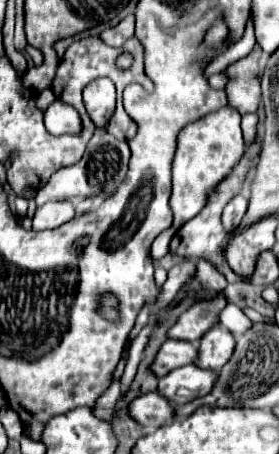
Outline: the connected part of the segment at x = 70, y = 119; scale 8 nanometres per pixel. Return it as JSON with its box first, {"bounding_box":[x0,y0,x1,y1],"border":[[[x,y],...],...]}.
{"bounding_box":[45,99,81,135],"border":[[[55,99],[45,111],[45,127],[51,135],[79,135],[81,119],[75,107]]]}

